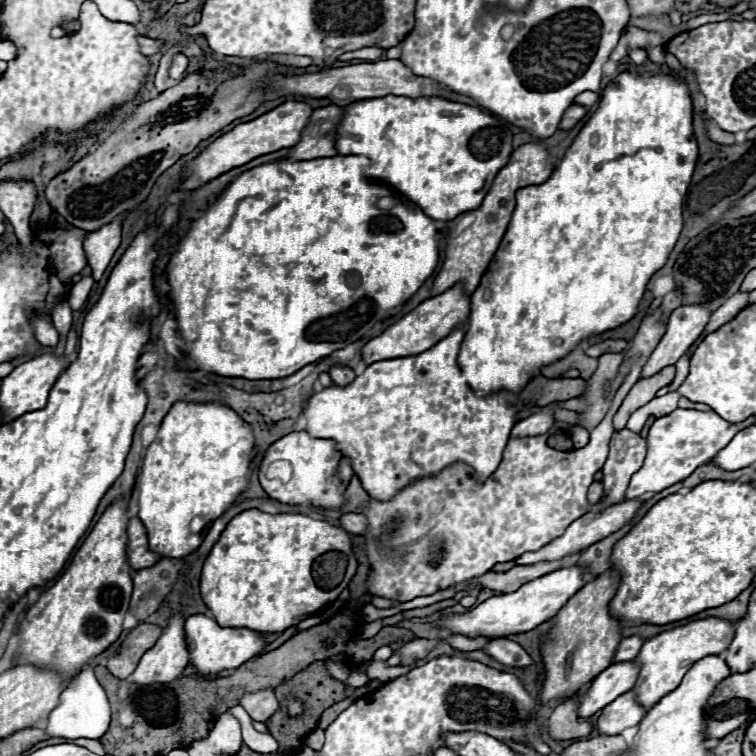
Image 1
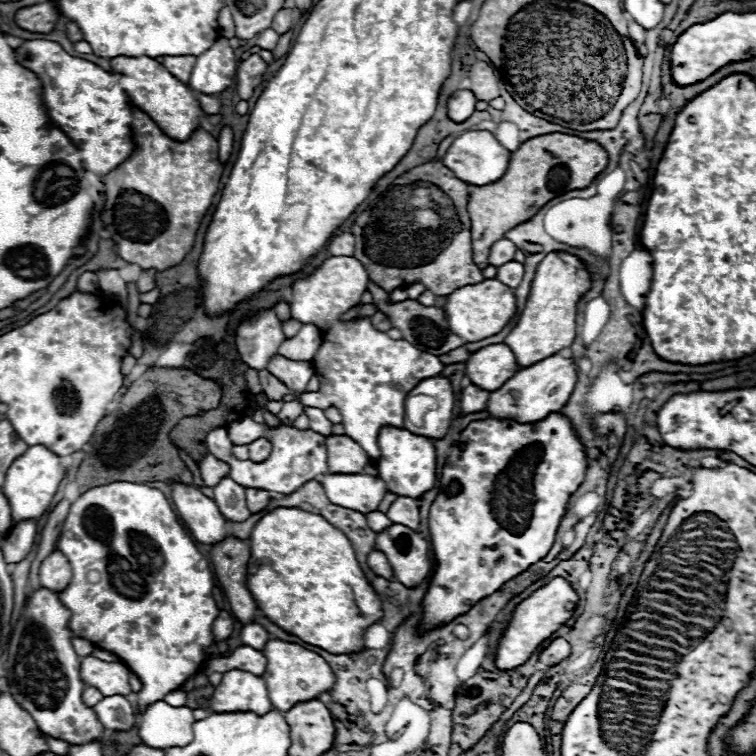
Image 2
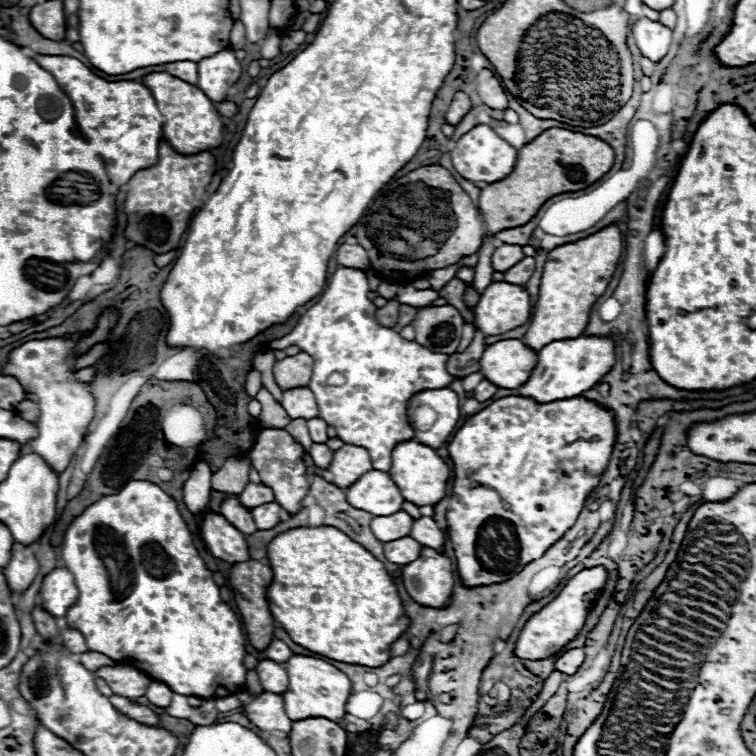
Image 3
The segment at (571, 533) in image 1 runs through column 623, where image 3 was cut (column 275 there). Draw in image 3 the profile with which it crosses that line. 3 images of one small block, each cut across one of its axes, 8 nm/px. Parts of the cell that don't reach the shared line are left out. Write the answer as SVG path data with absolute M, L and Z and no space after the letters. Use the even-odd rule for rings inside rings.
M272 502L272 504L262 504L260 508L254 508L252 510L252 516L254 516L254 520L256 520L256 528L260 530L260 528L264 528L264 530L268 530L268 528L274 528L278 522L280 522L280 516L282 516L282 508L280 508L280 504L276 504L276 502Z

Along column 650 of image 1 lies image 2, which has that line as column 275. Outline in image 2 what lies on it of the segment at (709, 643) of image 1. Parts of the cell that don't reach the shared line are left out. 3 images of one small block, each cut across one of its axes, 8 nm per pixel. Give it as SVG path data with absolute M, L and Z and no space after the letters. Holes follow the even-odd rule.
M272 638L272 640L268 640L268 644L264 644L264 648L260 652L268 660L266 670L262 674L266 688L268 688L268 698L272 700L272 706L280 712L286 712L296 702L306 702L306 700L318 698L322 692L328 692L336 682L328 662L322 656L302 648L300 644Z

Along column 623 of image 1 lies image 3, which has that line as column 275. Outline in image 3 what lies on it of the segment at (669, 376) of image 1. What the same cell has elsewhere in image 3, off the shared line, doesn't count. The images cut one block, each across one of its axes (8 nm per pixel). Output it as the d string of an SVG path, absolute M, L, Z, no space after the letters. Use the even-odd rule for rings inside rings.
M262 388L254 398L262 404L262 412L260 412L258 420L264 424L264 428L284 430L284 428L290 424L288 414L286 414L284 408L272 398L272 394L270 394L266 388Z

